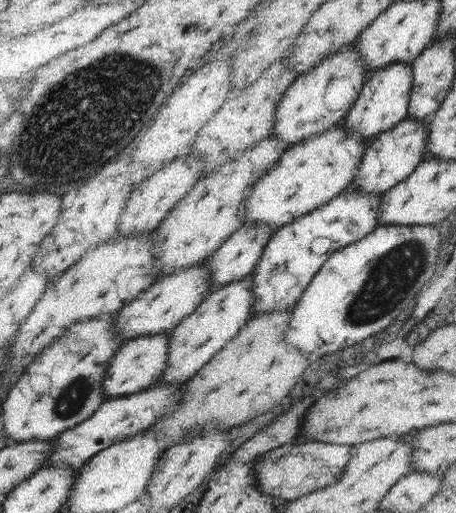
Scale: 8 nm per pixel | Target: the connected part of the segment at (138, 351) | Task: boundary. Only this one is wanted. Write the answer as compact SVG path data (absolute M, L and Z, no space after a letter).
M159 333L129 339L120 346L108 364L103 381L104 394L109 398L131 395L157 384L168 368L169 334Z

